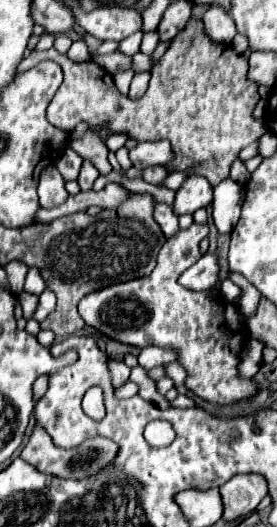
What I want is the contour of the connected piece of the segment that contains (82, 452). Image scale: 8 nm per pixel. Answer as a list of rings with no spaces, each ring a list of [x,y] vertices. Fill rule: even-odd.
[[[35,424],[33,434],[31,434],[27,446],[21,452],[21,458],[25,462],[33,464],[41,472],[49,472],[49,474],[55,474],[55,476],[61,476],[61,478],[85,478],[85,476],[97,474],[105,464],[109,464],[113,460],[115,454],[117,454],[117,444],[109,438],[103,438],[103,436],[97,436],[93,440],[85,440],[83,444],[79,444],[77,448],[71,448],[71,450],[57,448],[53,444],[51,436],[47,434],[47,430],[41,424]]]

